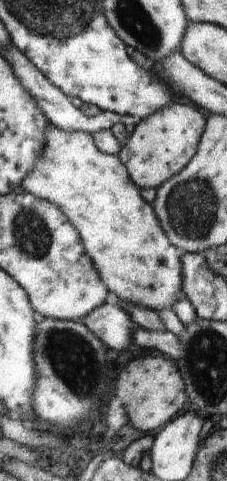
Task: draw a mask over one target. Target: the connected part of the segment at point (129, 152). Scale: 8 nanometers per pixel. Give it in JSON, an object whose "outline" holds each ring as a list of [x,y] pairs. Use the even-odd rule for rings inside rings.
{"outline":[[[173,102],[137,122],[133,135],[119,150],[119,159],[140,190],[157,189],[191,161],[205,127],[206,119],[195,107]]]}

